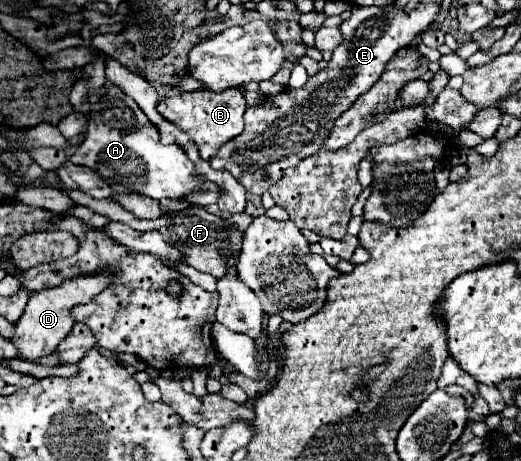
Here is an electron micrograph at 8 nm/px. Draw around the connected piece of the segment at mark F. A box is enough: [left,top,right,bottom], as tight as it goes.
[44,172,242,278]

